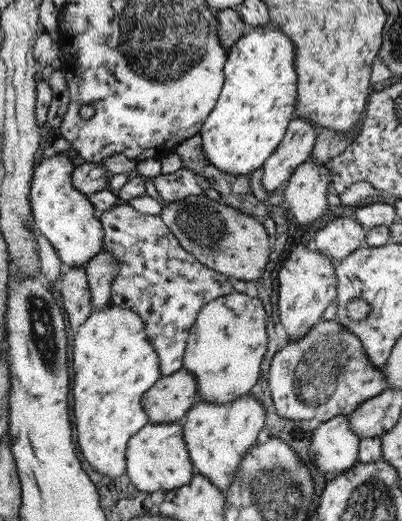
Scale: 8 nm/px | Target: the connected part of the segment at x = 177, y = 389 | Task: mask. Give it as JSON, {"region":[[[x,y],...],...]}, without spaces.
{"region":[[[180,368],[168,376],[161,376],[141,398],[147,422],[174,423],[186,414],[197,399],[195,376]]]}

